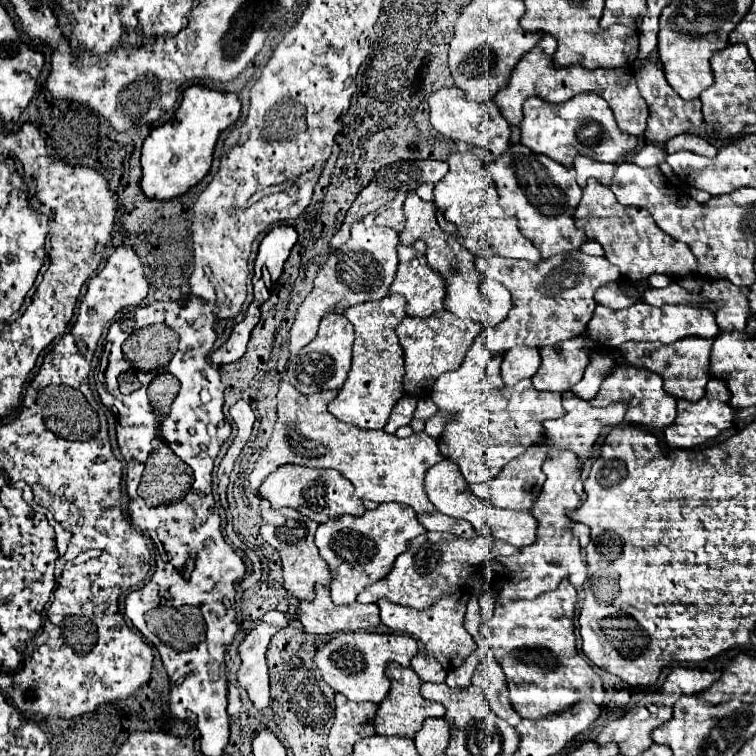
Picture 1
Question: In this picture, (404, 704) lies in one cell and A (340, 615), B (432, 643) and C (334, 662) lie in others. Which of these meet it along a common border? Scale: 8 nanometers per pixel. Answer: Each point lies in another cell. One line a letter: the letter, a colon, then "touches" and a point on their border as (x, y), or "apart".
A: apart
B: apart
C: touches (390, 678)

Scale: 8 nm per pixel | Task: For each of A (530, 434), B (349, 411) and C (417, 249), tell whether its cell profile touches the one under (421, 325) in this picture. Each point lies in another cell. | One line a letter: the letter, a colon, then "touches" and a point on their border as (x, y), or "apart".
A: touches (457, 367)
B: touches (402, 353)
C: touches (425, 316)

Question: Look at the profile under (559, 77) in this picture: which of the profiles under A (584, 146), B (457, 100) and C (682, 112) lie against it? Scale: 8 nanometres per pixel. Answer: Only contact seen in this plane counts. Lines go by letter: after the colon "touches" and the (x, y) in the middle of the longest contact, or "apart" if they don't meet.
A: touches (612, 113)
B: touches (501, 112)
C: touches (645, 101)

